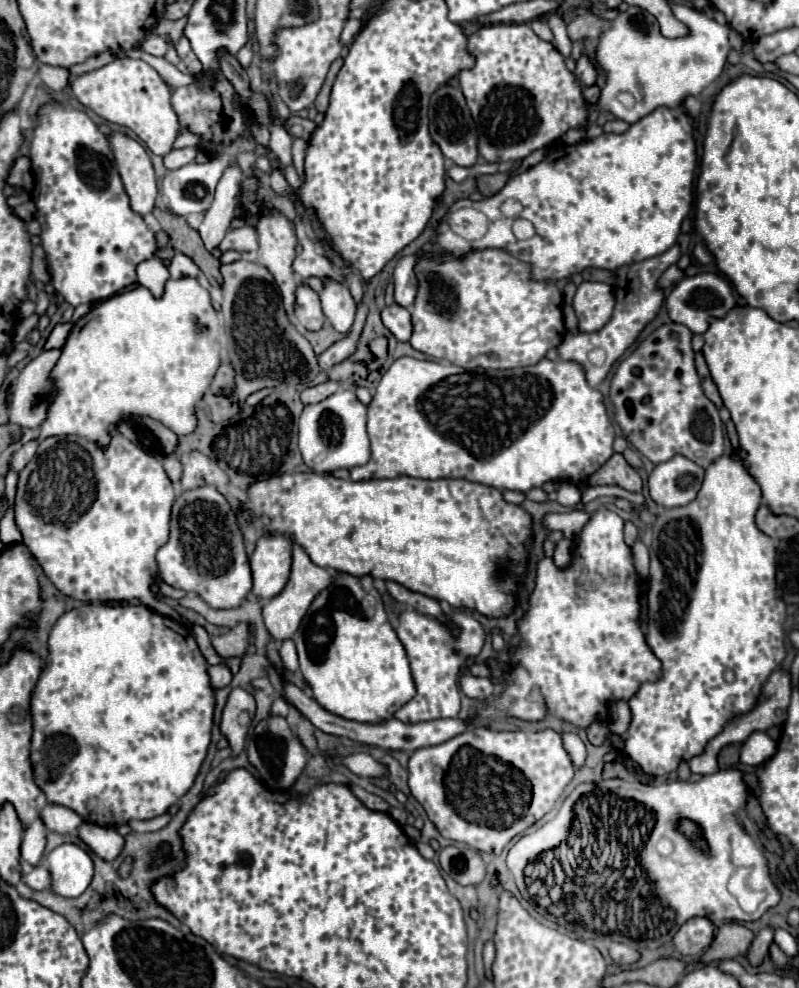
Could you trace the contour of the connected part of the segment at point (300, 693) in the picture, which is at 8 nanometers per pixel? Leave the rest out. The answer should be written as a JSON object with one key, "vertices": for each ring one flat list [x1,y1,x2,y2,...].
{"vertices":[[286,684,284,686,284,698,302,714,306,716,314,728,332,734,332,736,340,736,340,738,348,738,352,742,360,742,360,744,368,744,368,746,378,746,384,750,398,750,398,752,408,752,412,754,418,748,426,748,426,746,436,746,442,744,450,738,454,738,456,734,466,730,466,724,458,718,450,718,450,720,430,720,430,722,416,722,416,724,406,724,400,722,396,718,388,720,388,722,380,722,380,724,360,724,360,722,352,722,352,720,344,720,340,716,330,714,328,710,324,710,308,692,296,688,294,684]]}

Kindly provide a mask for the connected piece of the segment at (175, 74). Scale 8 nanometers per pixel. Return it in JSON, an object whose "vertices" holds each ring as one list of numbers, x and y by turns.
{"vertices":[[132,48,126,52,128,58,140,58,144,62,148,62,150,66,154,66,158,70,158,74,164,78,164,82,170,86,170,88,178,88,178,86,188,86,188,84,194,84,196,78,192,74,182,74,176,66,172,66,166,58,156,58,148,52,144,52,142,48]]}

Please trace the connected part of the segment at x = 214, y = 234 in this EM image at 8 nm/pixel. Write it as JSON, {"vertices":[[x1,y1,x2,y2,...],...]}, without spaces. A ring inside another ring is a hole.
{"vertices":[[230,164,224,170,224,174,222,174,218,186,216,186,214,202,208,208,204,222,200,226,200,236,202,236,208,250,216,248,218,242,224,238,226,230,230,228,236,206,240,202,244,178,246,176,244,176,244,172,240,170,238,164]]}

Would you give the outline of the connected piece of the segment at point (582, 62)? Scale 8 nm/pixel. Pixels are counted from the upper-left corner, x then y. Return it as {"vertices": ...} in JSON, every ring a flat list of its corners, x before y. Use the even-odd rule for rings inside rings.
{"vertices":[[582,50,582,54,580,54,580,58,578,58,578,62,576,62,576,76,580,78,580,82,582,84,586,84,586,86,592,86,594,82,596,82,596,78,598,78,598,72,596,72,596,68,594,68,594,64,590,62,590,58,588,58,588,52,586,50]]}

